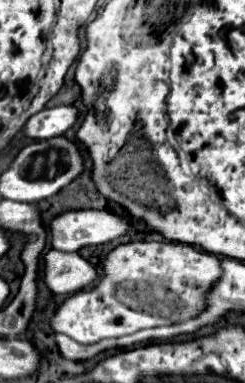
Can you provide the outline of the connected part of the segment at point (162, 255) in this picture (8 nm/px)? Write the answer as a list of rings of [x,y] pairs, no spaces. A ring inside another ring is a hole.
[[[136,240],[118,244],[106,258],[100,280],[92,290],[66,298],[50,318],[50,328],[80,344],[120,338],[142,328],[166,326],[190,318],[204,308],[204,292],[220,276],[220,260],[180,242]],[[128,282],[132,298],[128,302]]]

